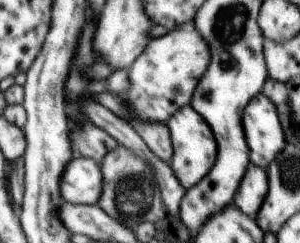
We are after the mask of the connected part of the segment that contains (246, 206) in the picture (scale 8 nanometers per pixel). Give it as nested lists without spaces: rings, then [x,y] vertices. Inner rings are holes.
[[[250,163],[235,193],[233,204],[249,218],[256,219],[268,190],[266,169]]]

